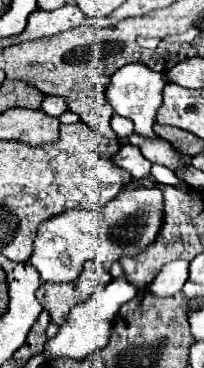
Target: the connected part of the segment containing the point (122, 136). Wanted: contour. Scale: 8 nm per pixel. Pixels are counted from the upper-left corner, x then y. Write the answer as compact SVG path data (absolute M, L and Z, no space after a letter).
M117 114L111 118L111 128L117 134L119 142L127 142L127 138L133 134L133 122L129 118L121 118Z

